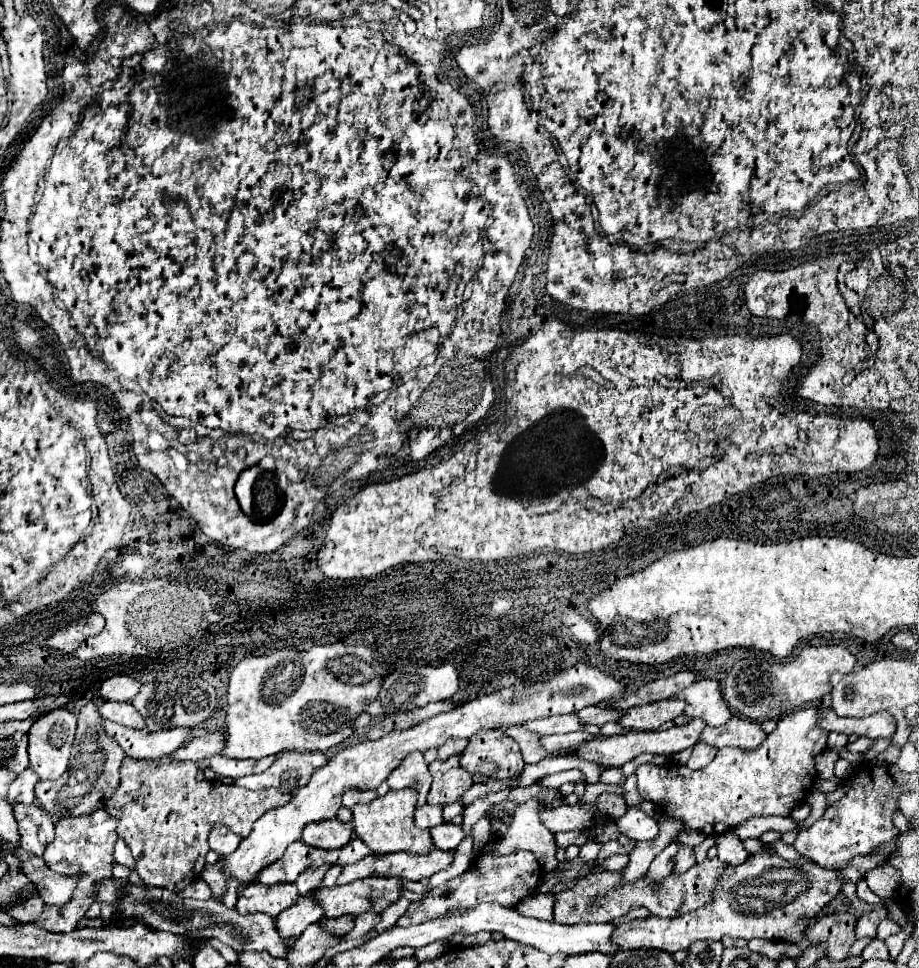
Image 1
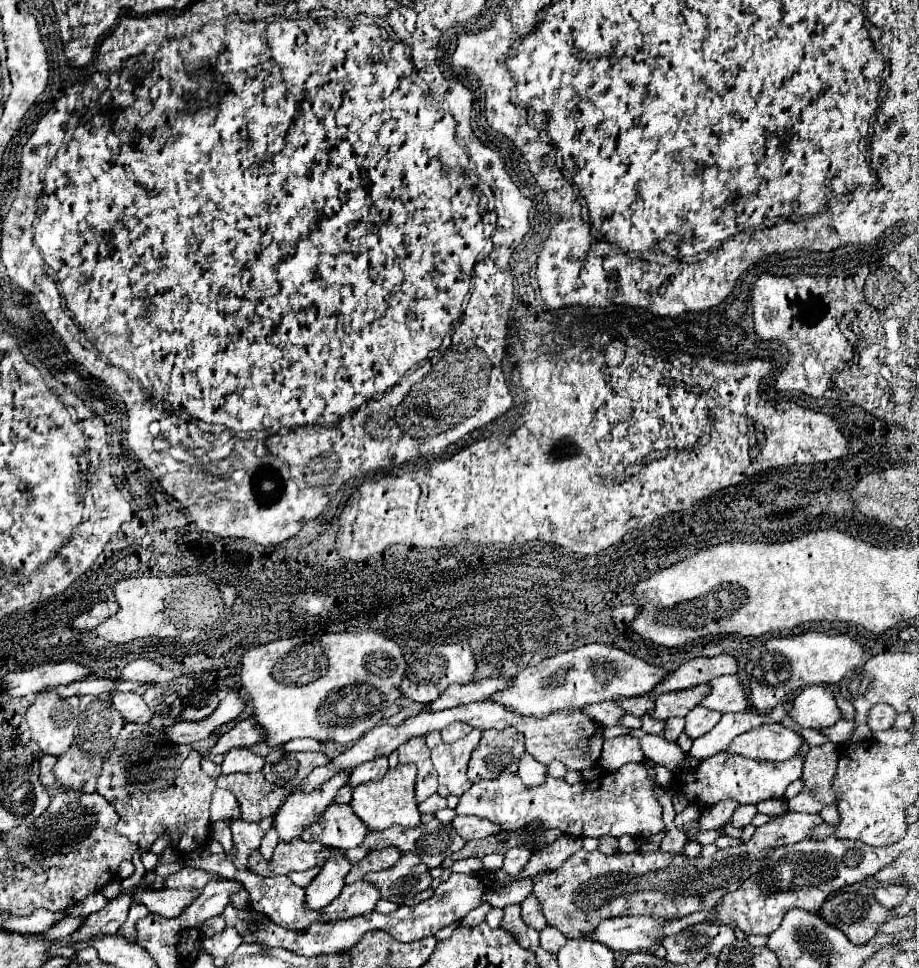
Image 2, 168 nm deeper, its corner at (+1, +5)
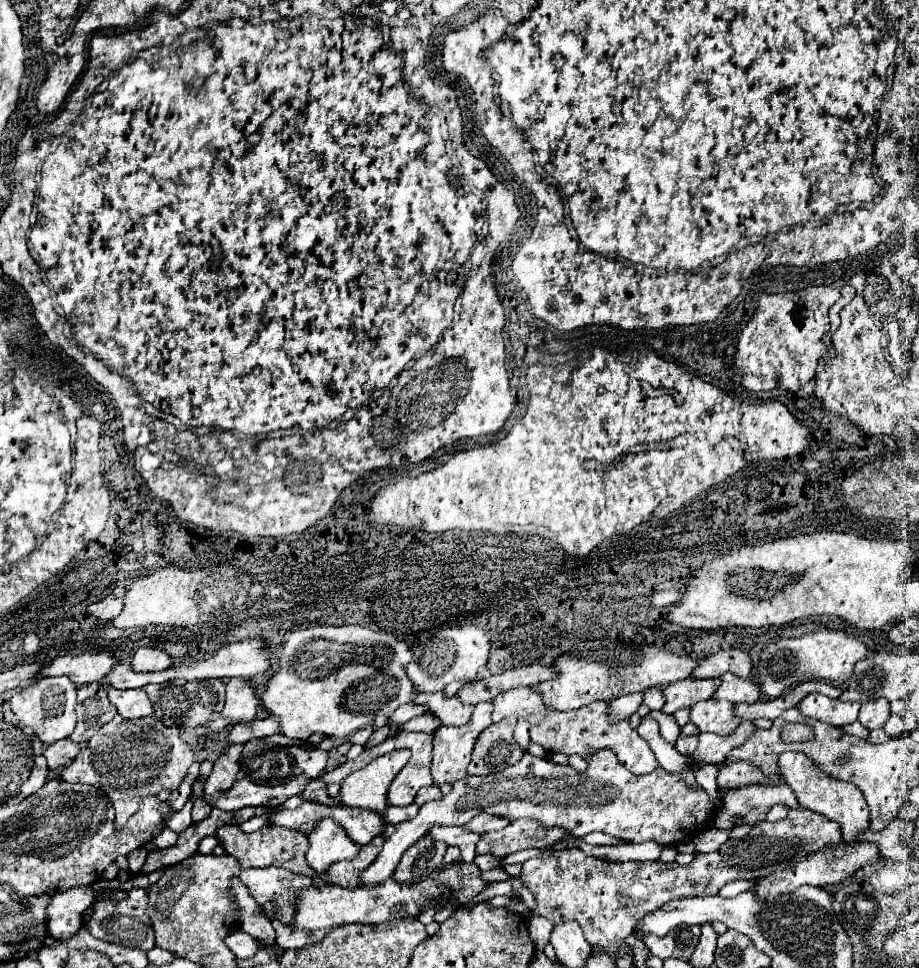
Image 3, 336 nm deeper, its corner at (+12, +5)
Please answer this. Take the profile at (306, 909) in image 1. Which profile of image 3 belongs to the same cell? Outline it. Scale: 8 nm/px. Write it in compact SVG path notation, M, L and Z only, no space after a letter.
M333 818L319 820L313 832L307 834L307 838L307 862L317 874L327 872L327 868L337 860L353 860L361 848Z

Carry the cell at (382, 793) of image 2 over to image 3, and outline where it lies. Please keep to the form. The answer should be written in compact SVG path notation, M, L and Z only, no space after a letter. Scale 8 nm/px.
M393 750L369 762L365 768L349 774L341 782L341 802L355 808L385 812L387 788L409 760L409 750Z

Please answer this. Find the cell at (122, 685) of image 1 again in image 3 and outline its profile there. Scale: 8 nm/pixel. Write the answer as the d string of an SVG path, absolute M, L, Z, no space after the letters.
M141 648L135 652L133 658L133 670L137 672L155 672L155 670L165 670L171 666L171 656L163 650L157 648Z

